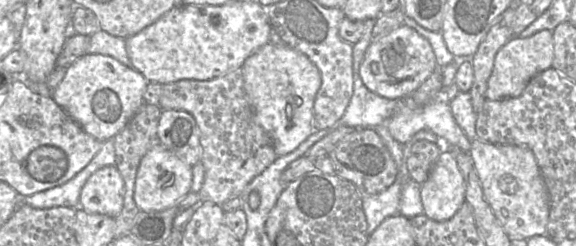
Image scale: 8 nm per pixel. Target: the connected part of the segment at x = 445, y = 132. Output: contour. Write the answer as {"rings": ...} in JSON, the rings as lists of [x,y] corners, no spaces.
{"rings":[[[366,20],[365,31],[362,38],[353,44],[353,83],[354,90],[349,105],[339,125],[349,126],[357,129],[372,128],[377,125],[384,125],[391,136],[400,144],[408,142],[420,130],[432,131],[440,140],[451,145],[451,149],[459,149],[469,153],[471,141],[467,138],[463,130],[456,123],[448,100],[442,97],[442,91],[424,106],[418,108],[408,108],[403,106],[405,99],[392,100],[381,97],[371,92],[361,80],[359,69],[364,59],[365,53],[372,41],[372,31],[376,20]]]}

